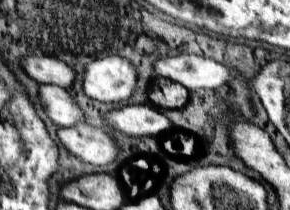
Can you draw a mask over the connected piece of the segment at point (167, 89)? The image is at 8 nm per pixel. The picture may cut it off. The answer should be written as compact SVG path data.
M153 78L147 90L149 102L155 108L183 108L189 100L189 90L165 78Z

